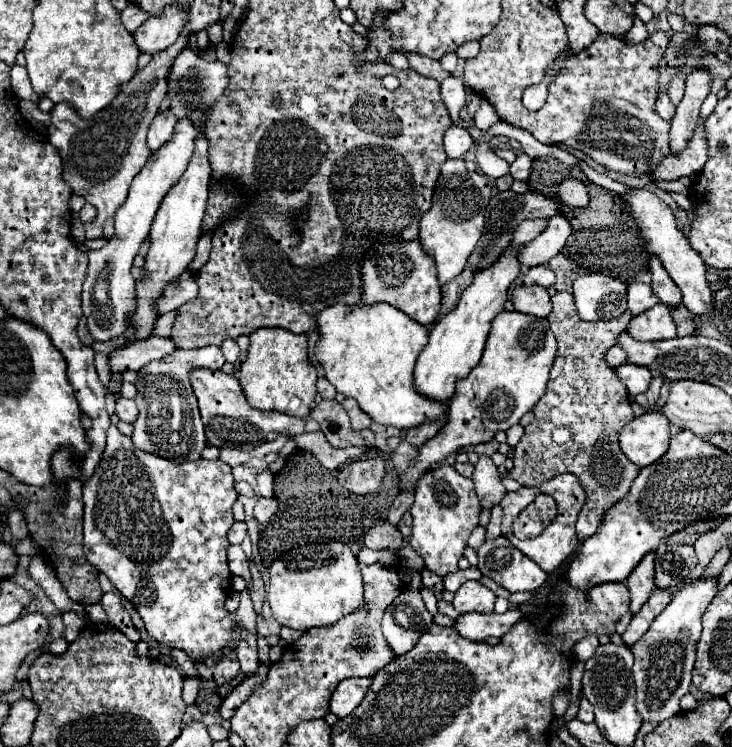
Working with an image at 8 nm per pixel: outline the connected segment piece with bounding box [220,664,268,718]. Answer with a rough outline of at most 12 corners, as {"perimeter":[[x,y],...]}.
{"perimeter":[[268,666],[256,674],[226,696],[220,706],[222,718],[232,718],[244,700],[264,682]]}

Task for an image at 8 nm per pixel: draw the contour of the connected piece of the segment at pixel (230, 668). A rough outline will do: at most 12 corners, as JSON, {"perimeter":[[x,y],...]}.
{"perimeter":[[234,652],[214,666],[216,684],[230,682],[240,672]]}

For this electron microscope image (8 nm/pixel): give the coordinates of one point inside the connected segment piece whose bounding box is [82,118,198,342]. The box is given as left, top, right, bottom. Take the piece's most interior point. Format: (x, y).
(108, 315)

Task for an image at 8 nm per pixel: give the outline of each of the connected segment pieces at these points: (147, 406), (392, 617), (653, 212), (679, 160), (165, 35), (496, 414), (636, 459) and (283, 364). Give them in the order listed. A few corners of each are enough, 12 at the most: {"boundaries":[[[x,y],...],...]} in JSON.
{"boundaries":[[[218,346],[176,348],[138,372],[134,446],[174,462],[206,446],[192,368]],[[418,590],[386,608],[382,632],[402,656],[432,626]],[[650,190],[624,198],[694,316],[714,308],[706,264]],[[702,120],[686,150],[668,154],[652,180],[696,174],[706,162]],[[166,6],[134,32],[140,52],[172,46],[188,24],[188,8]],[[506,310],[400,488],[542,398],[556,338]],[[646,412],[620,432],[620,450],[638,468],[664,456],[670,422]],[[250,334],[236,372],[248,404],[306,418],[316,396],[308,336]]]}

